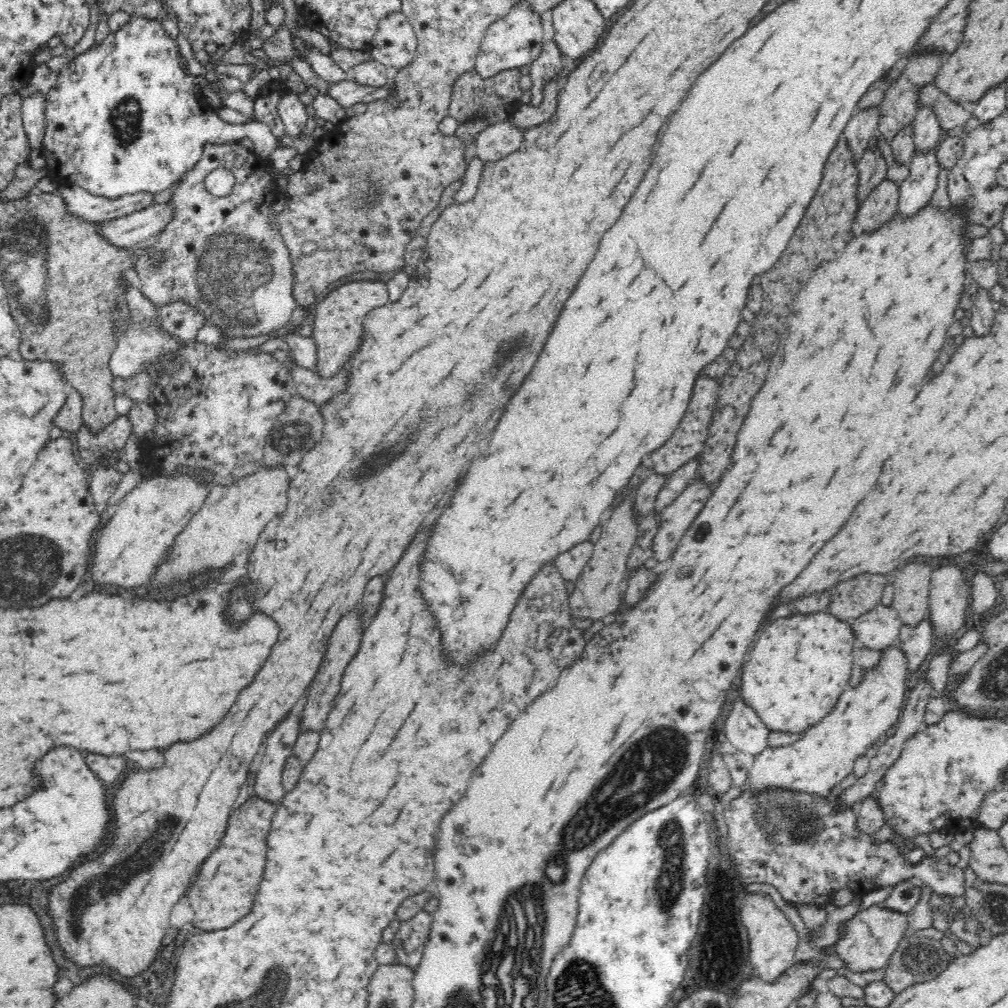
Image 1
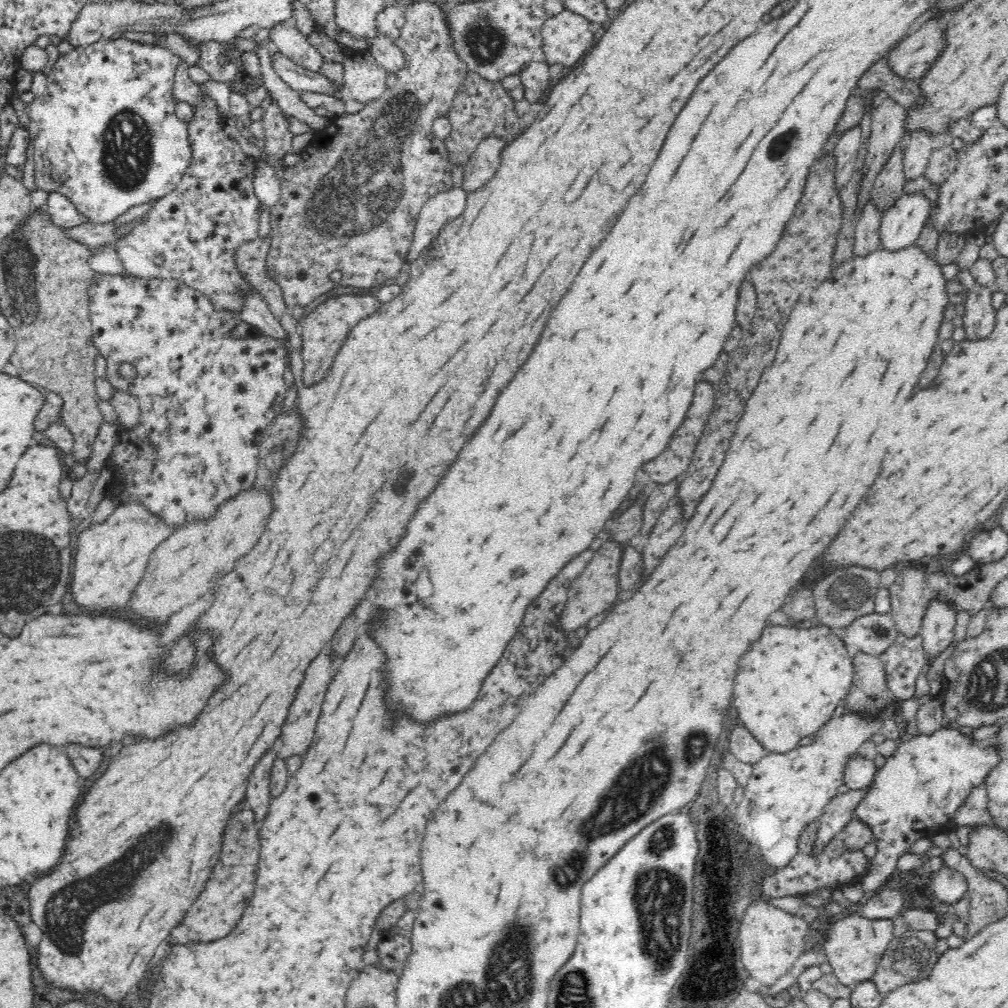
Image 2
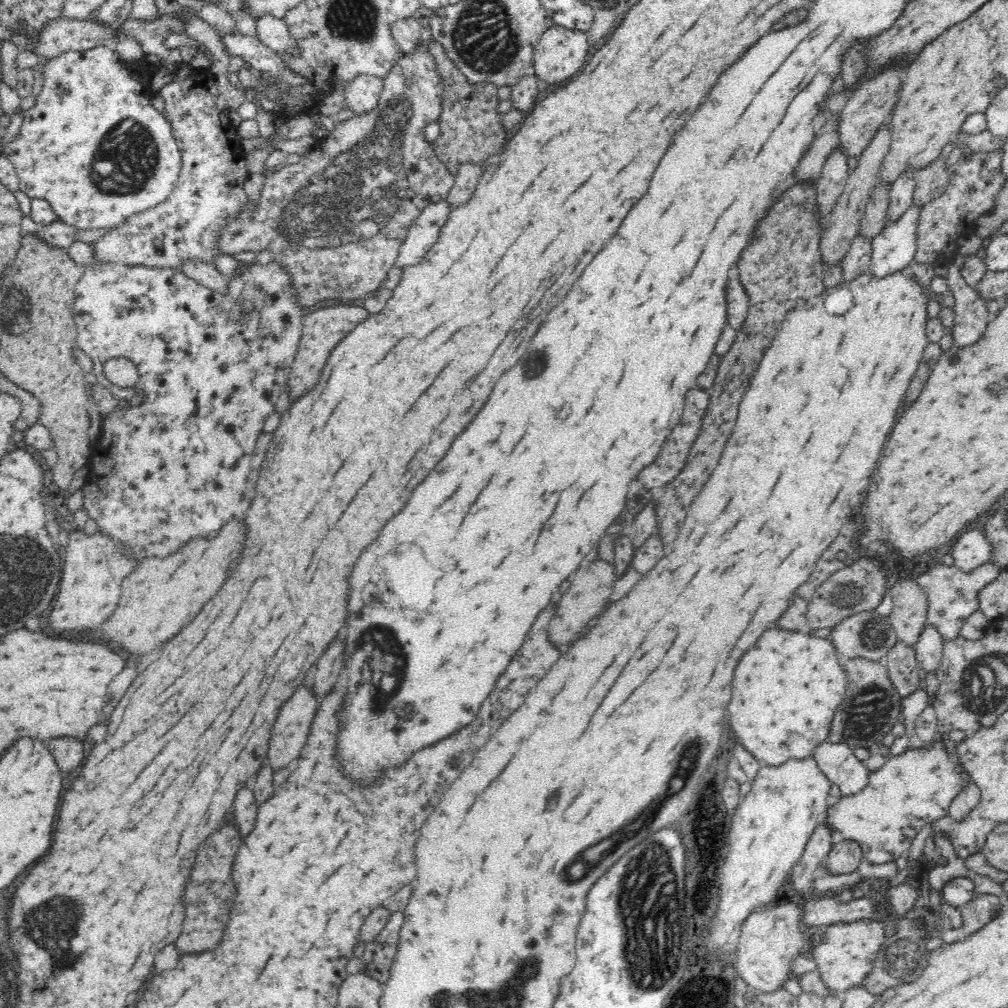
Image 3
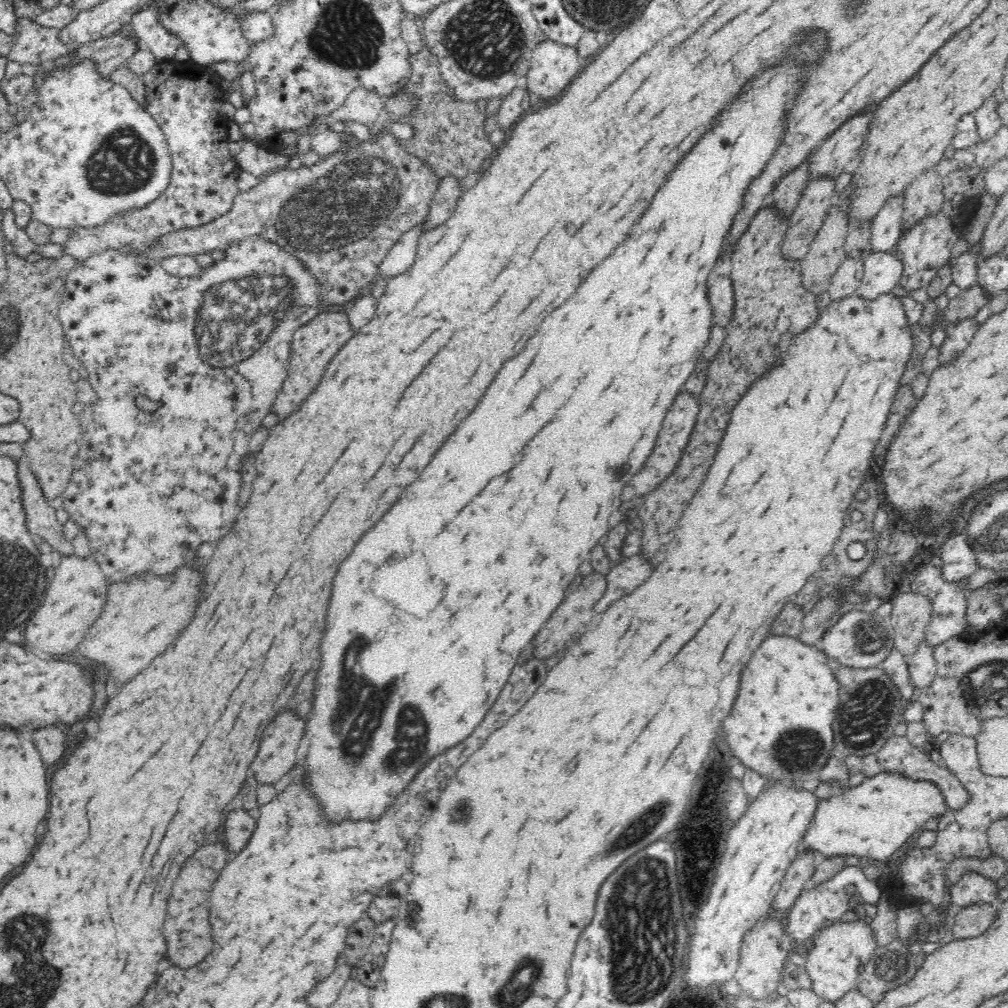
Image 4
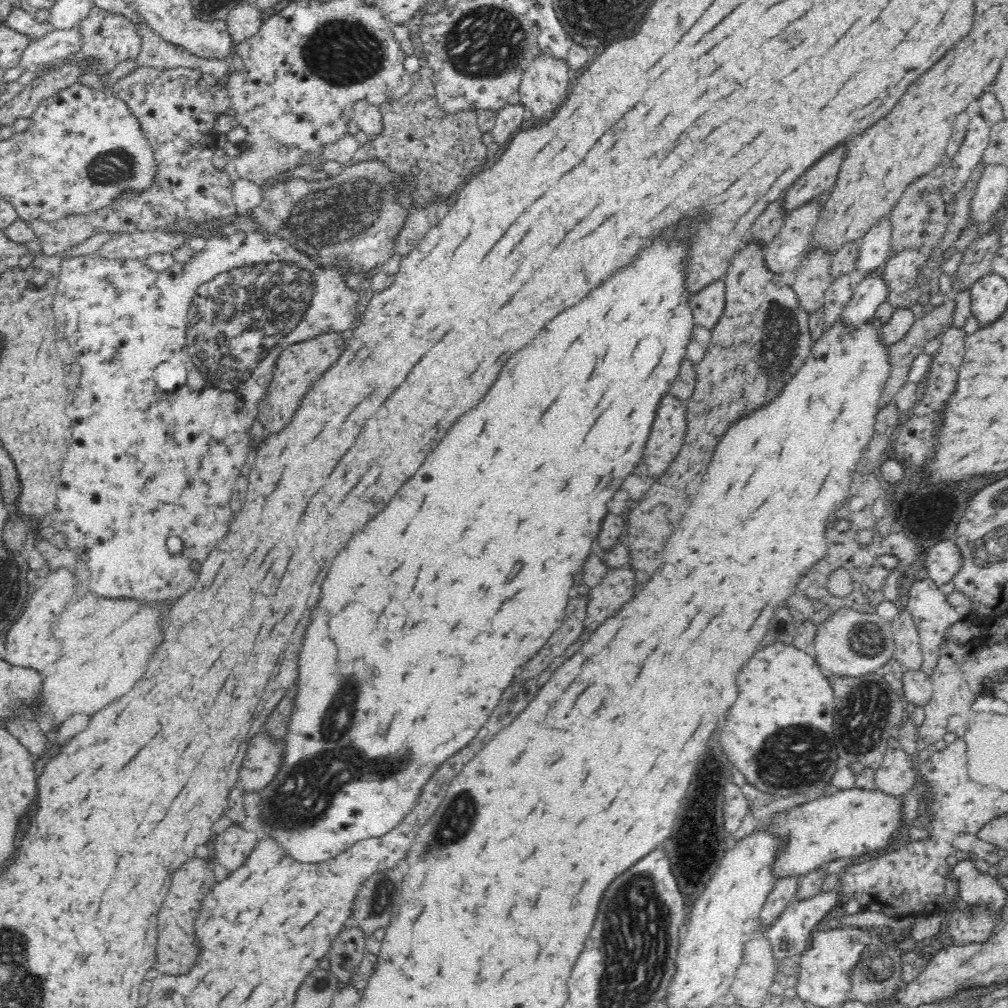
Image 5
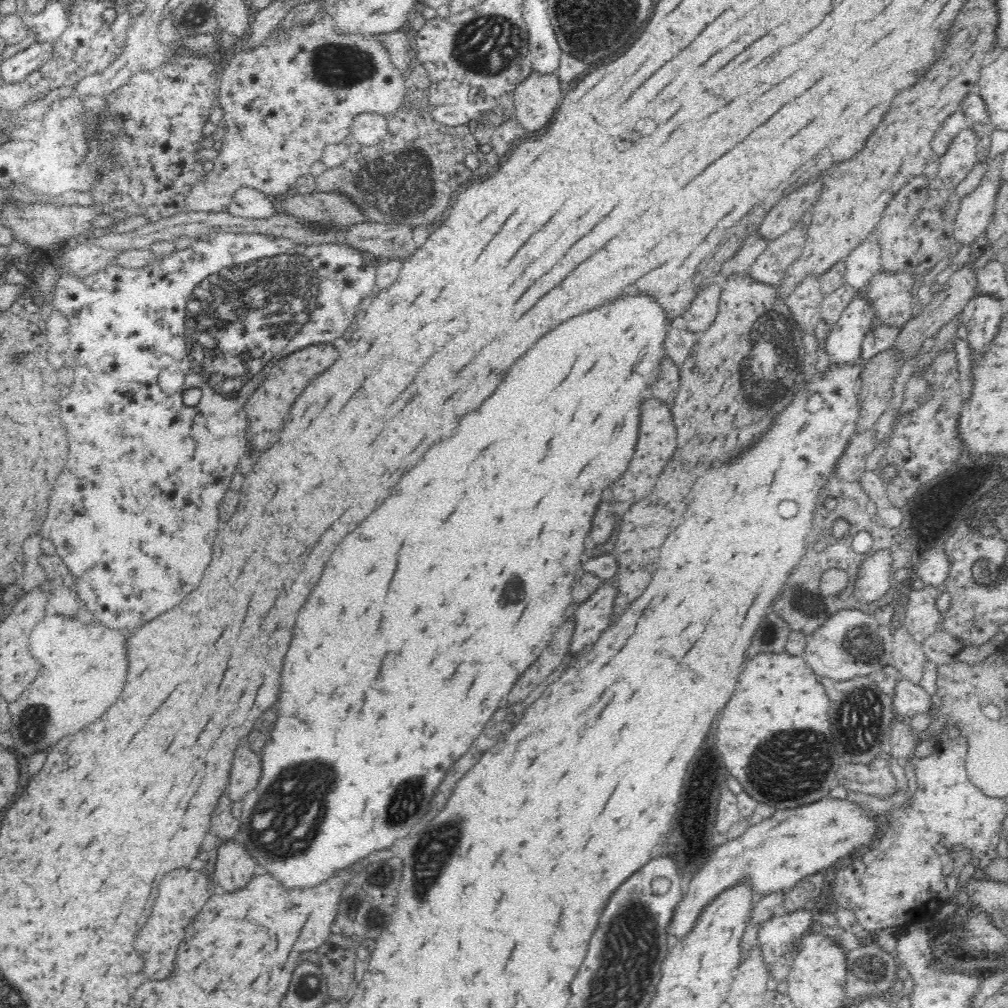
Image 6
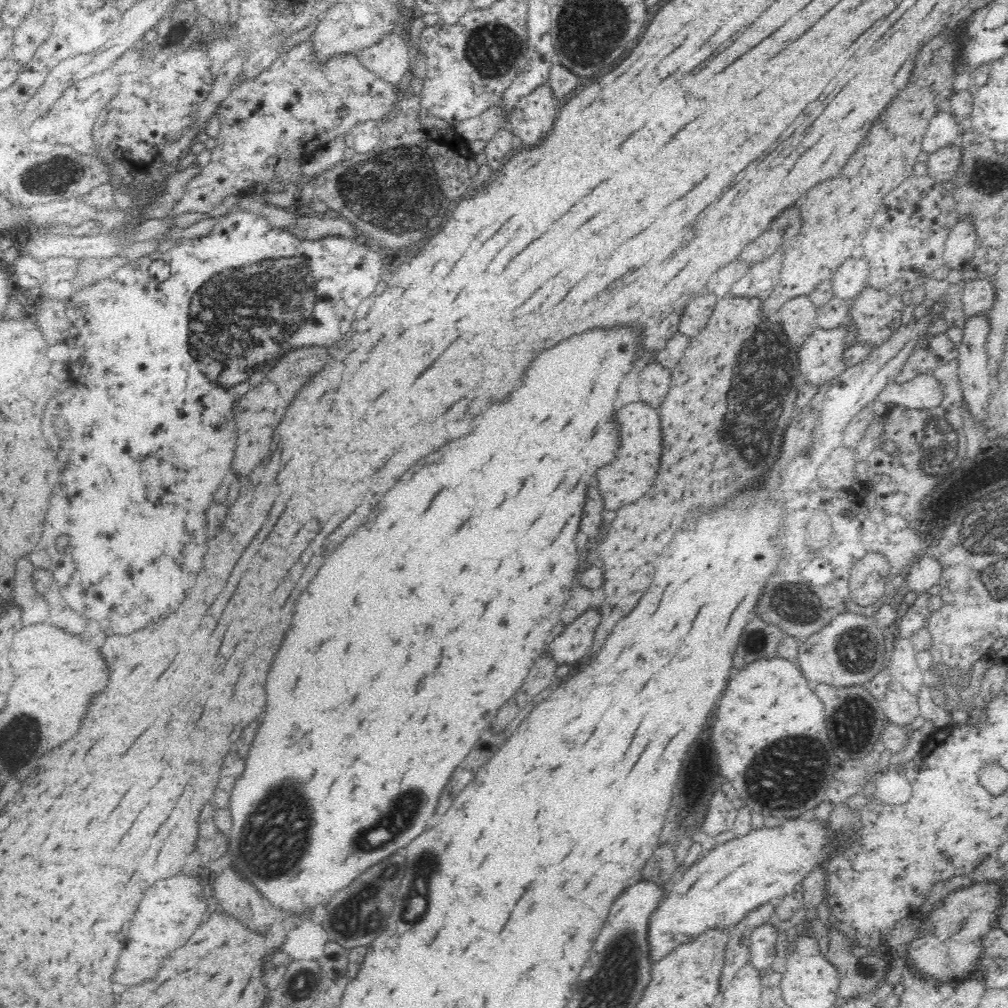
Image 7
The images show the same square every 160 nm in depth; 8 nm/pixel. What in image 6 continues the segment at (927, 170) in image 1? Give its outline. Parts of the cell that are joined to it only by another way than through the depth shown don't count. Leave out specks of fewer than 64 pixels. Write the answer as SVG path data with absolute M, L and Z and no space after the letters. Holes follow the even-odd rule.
M856 293L826 338L828 344L824 344L824 353L832 358L830 364L843 367L860 362L860 344L869 332L873 317L874 311L863 293Z

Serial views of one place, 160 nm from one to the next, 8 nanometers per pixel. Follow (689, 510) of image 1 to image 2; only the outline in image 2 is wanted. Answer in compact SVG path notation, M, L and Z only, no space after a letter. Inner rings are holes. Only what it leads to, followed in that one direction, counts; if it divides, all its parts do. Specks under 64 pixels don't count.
M671 503L658 517L653 530L646 536L647 544L640 552L642 562L644 562L644 576L648 576L660 564L662 556L680 538L684 526L686 524L682 520L680 505Z

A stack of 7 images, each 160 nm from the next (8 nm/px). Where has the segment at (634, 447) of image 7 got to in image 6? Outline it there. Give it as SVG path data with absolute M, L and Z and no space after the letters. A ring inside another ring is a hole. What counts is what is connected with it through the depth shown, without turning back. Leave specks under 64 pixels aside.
M646 400L640 406L640 430L638 430L638 444L636 444L636 454L630 460L628 470L618 478L614 484L610 484L610 490L618 502L638 502L644 496L648 496L646 488L654 486L654 480L660 476L664 470L666 462L674 454L676 448L676 430L672 426L672 414L670 410L660 404L660 400Z

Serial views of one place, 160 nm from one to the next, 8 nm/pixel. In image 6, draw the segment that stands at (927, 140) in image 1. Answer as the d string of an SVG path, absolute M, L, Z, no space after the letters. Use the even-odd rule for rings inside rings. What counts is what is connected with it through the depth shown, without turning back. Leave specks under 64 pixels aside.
M870 234L856 250L852 250L852 254L846 260L846 284L857 293L862 292L872 277L881 272L880 258L880 245L874 234Z

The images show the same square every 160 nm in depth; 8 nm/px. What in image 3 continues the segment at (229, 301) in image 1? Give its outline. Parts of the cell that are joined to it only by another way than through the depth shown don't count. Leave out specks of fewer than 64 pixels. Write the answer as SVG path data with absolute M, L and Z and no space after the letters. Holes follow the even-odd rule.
M182 67L174 70L163 68L164 75L170 75L172 80L164 82L158 87L157 94L162 97L164 106L161 116L170 123L172 136L180 150L182 168L177 184L172 194L160 204L129 216L120 225L114 226L110 232L92 240L92 255L97 262L121 262L122 264L143 264L158 268L176 270L182 262L200 260L209 265L221 254L216 240L220 238L222 226L226 220L236 216L236 212L246 204L248 197L244 191L244 182L250 180L244 154L240 145L237 127L232 121L222 97L220 88L216 84L216 75L210 69L198 70L192 67Z

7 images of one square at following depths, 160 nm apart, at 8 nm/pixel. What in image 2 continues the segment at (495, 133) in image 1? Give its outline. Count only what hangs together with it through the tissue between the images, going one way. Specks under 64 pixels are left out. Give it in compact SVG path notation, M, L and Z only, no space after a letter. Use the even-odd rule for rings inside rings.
M492 135L483 137L476 150L463 166L463 179L460 188L466 194L474 194L480 186L484 186L496 172L500 164L500 152L506 148L502 139Z

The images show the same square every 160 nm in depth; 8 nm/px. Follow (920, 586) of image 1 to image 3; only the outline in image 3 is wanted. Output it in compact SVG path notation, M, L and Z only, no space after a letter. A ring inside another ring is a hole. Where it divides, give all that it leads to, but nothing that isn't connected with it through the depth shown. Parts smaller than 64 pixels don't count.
M902 579L888 589L893 608L888 617L898 640L913 646L927 626L928 599L915 579Z

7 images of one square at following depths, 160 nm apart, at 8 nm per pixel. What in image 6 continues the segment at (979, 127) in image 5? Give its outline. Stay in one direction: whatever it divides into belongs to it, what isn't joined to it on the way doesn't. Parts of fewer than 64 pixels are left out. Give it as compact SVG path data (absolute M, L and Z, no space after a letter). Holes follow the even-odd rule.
M962 130L950 144L948 152L940 155L936 172L948 188L954 189L978 163L976 153L978 141L971 130Z

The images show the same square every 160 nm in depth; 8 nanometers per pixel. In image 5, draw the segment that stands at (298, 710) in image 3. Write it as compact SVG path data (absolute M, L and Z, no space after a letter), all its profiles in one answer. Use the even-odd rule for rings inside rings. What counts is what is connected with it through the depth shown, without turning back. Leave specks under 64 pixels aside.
M266 732L250 738L246 760L240 770L240 786L246 792L262 790L278 772L282 762L282 742L274 742Z

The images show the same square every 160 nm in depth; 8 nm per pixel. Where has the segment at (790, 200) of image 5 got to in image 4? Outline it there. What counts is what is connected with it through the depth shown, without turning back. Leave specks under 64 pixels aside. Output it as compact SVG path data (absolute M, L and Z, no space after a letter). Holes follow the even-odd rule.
M860 114L850 118L842 130L832 134L810 158L810 178L832 177L836 179L842 172L849 171L860 156L864 136L868 130L870 114Z

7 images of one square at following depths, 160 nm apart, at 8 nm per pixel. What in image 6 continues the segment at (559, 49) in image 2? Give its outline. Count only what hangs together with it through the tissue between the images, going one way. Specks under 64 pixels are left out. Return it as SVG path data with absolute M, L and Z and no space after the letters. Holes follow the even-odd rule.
M534 71L514 90L516 120L526 132L536 132L552 120L560 100L562 86L556 74L540 75Z

